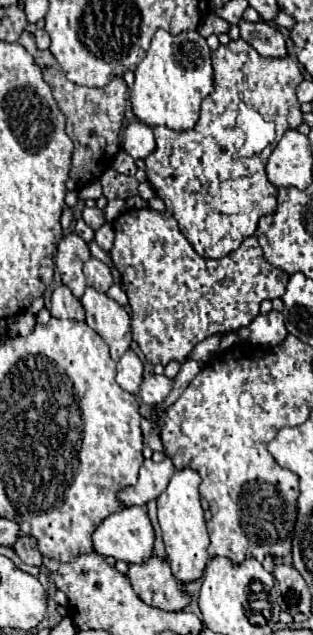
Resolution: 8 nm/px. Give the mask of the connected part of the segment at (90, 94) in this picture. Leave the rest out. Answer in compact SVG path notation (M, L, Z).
M24 32L18 38L18 44L22 44L34 58L34 62L40 66L46 84L52 88L52 94L56 98L56 104L60 112L66 116L66 134L74 142L74 154L72 154L72 166L70 166L70 178L66 182L68 190L80 190L92 180L98 180L104 170L110 168L116 152L120 150L120 128L124 120L126 110L126 98L128 98L128 86L122 78L114 78L104 88L88 88L78 86L66 78L66 74L60 70L60 64L52 56L50 50L38 50L34 44L34 34Z

